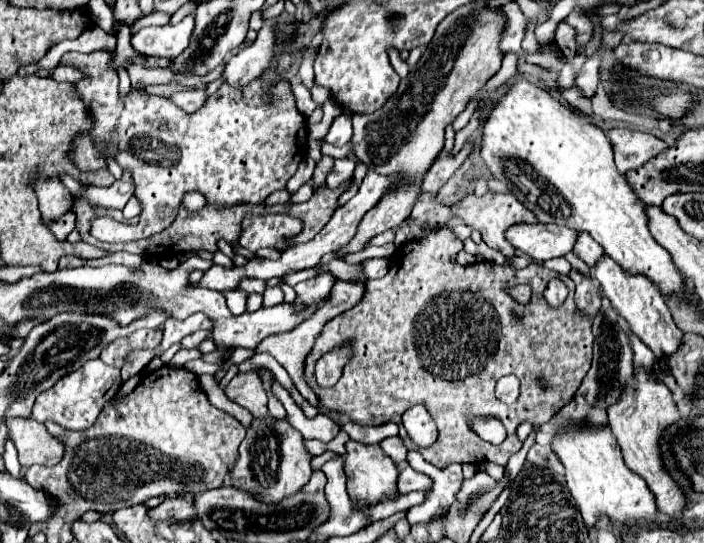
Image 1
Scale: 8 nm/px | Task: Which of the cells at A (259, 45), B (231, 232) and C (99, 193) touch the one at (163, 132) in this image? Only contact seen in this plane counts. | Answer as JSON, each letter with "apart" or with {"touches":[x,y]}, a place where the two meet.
{"A":{"touches":[241,85]},"B":{"touches":[157,233]},"C":{"touches":[132,180]}}

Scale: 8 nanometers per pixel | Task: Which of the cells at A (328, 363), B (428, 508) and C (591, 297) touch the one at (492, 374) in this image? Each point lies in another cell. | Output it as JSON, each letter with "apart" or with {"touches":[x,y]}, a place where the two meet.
{"A":{"touches":[341,371]},"B":{"touches":[433,463]},"C":{"touches":[574,301]}}

